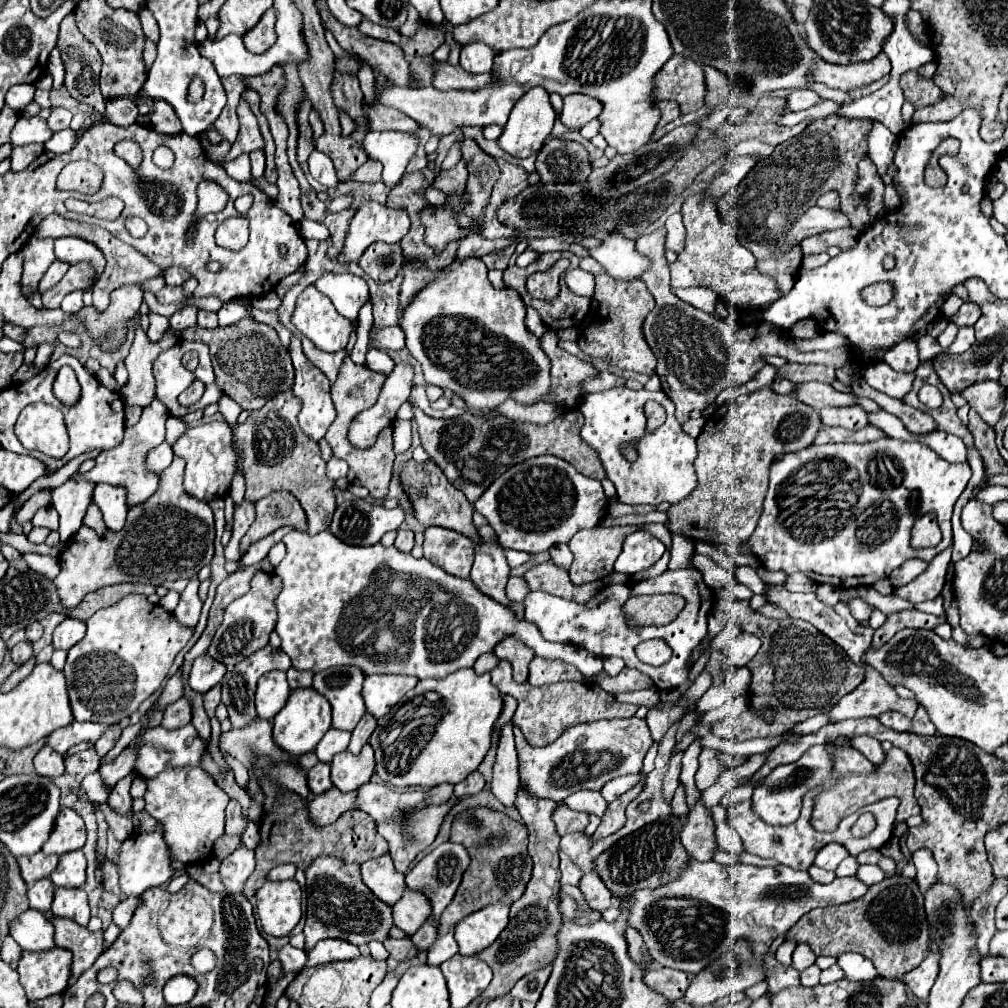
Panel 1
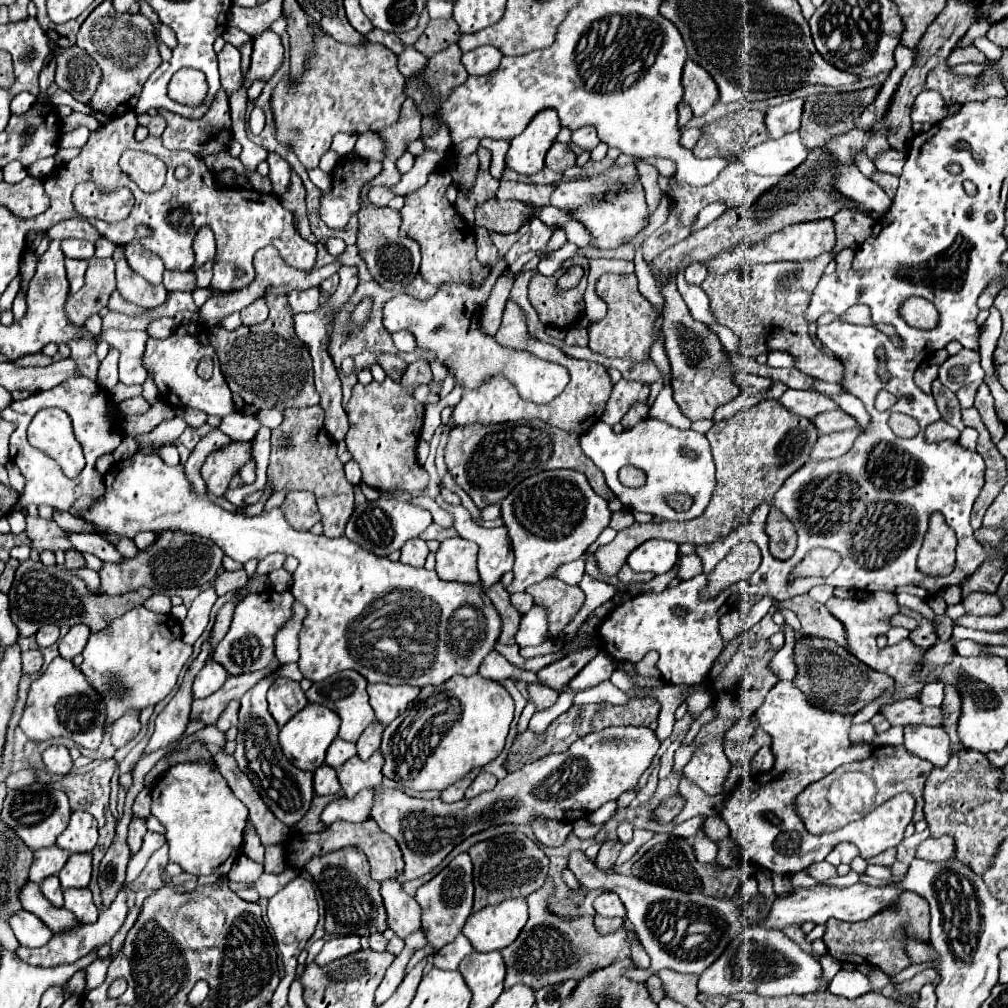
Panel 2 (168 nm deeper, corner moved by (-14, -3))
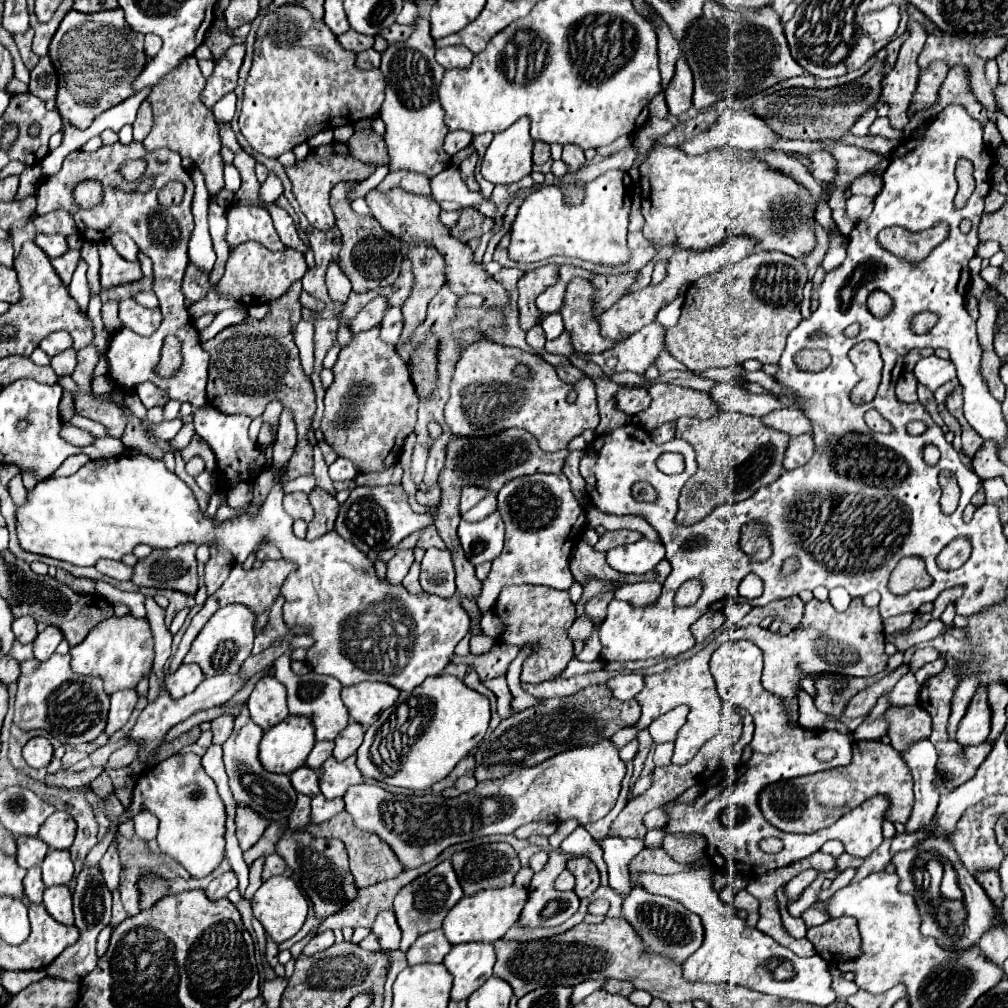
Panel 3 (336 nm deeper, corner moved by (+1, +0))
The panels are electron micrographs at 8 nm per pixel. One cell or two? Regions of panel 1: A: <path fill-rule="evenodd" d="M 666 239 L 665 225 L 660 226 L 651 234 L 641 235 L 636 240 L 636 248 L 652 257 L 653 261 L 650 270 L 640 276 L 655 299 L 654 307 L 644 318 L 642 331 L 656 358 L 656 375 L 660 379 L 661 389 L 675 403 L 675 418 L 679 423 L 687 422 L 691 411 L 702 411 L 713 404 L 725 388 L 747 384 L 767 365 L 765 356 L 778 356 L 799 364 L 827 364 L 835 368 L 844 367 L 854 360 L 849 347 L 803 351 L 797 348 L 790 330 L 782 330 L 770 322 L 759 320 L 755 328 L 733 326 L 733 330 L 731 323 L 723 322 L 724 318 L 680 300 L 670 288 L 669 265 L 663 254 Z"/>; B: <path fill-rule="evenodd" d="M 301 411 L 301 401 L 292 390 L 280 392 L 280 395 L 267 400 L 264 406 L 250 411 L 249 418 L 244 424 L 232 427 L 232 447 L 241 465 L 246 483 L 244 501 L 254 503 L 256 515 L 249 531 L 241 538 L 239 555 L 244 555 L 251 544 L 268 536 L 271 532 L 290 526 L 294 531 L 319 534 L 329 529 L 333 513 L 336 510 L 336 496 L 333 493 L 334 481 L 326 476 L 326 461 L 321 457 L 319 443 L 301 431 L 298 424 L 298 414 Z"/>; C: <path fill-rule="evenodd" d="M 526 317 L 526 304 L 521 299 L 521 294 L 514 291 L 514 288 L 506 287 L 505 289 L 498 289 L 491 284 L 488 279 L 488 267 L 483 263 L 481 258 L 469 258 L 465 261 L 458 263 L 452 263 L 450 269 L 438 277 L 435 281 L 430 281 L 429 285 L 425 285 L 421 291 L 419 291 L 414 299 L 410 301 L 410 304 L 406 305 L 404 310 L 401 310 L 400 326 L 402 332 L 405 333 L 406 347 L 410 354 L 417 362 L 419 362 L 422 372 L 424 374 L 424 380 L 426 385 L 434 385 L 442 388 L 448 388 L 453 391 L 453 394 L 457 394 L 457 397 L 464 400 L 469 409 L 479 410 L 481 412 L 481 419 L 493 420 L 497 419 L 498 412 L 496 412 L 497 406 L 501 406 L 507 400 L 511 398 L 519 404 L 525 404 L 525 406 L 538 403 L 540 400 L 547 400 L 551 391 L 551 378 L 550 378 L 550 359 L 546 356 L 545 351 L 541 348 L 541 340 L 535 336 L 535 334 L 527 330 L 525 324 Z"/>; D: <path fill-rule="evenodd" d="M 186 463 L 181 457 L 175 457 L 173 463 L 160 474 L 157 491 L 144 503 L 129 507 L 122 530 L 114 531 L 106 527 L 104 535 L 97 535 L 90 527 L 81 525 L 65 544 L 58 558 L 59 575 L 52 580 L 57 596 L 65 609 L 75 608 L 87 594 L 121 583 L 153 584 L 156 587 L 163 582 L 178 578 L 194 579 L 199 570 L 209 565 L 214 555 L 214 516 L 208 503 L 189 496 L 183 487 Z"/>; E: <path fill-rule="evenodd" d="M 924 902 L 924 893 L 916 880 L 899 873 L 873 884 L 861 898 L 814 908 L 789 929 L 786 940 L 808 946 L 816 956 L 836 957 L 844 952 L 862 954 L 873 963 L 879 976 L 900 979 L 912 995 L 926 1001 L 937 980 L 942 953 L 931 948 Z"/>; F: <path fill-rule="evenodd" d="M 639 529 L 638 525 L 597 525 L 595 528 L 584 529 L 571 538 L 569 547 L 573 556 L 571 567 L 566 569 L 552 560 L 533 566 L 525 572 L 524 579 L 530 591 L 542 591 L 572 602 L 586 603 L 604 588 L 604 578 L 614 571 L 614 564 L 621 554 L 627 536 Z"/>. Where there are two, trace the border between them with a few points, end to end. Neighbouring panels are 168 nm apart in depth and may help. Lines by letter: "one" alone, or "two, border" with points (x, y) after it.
A: one
B: two, border (254, 503), (273, 491), (285, 489), (297, 500), (304, 511), (307, 524), (306, 531)
C: one
D: one
E: two, border (930, 947), (922, 962), (899, 978)
F: two, border (568, 569), (567, 573), (575, 584), (594, 580), (601, 581)

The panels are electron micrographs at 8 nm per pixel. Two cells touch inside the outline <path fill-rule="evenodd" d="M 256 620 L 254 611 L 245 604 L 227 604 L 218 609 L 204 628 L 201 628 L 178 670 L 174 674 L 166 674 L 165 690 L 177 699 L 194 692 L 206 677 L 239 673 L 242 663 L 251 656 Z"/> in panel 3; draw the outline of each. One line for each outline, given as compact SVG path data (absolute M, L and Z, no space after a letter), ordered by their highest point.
M245 604L224 605L210 617L204 628L201 628L183 663L198 664L206 677L239 673L242 663L251 656L256 620L254 611Z
M182 663L174 674L167 673L165 678L165 690L172 698L180 698L190 694L200 685L206 676L195 663Z

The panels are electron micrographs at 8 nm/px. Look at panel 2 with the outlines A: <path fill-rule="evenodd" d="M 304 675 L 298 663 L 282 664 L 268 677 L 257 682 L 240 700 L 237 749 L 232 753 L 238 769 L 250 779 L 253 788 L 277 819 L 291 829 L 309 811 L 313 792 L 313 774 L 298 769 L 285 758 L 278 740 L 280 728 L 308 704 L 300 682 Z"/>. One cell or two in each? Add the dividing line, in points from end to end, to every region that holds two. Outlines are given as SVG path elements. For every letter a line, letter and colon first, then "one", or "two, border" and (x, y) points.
A: two, border (299, 682), (281, 675), (276, 677), (266, 690), (265, 697), (268, 712), (279, 728)

